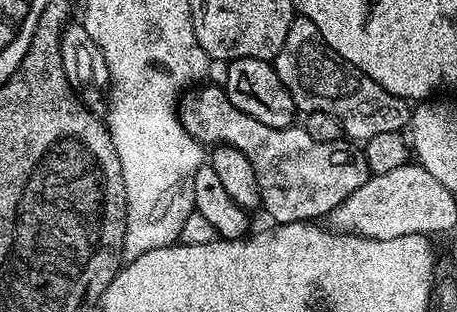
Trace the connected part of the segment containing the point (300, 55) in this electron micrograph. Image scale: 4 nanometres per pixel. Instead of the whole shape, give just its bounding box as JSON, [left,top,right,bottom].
[272,17,411,141]

